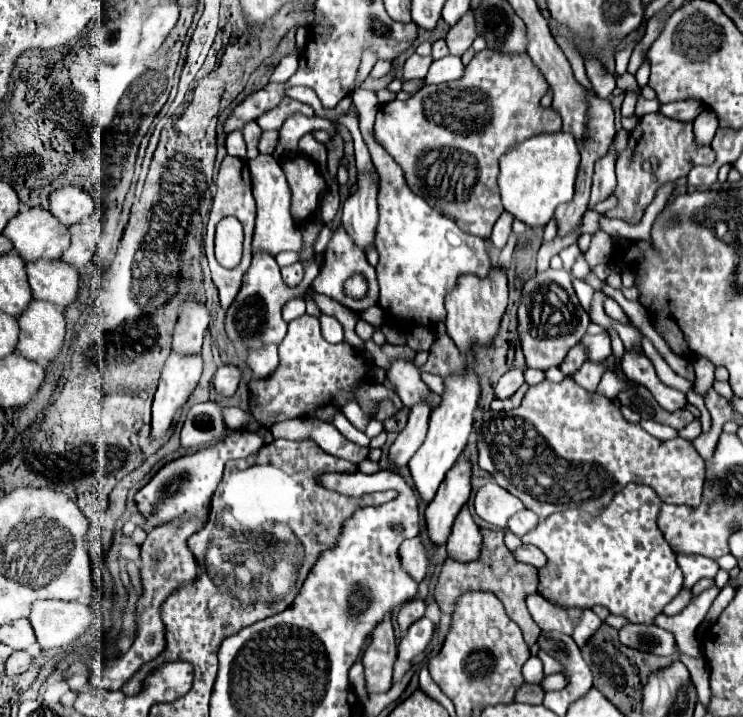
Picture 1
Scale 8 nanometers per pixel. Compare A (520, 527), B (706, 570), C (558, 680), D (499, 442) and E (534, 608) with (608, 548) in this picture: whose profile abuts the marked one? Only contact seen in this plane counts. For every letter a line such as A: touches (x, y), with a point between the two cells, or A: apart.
A: touches (532, 529)
B: touches (680, 570)
C: apart
D: touches (609, 504)
E: touches (544, 597)

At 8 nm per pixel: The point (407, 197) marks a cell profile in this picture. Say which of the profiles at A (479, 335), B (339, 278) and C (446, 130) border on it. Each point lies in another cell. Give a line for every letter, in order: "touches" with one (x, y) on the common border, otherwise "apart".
A: touches (453, 284)
B: touches (378, 285)
C: touches (421, 196)

